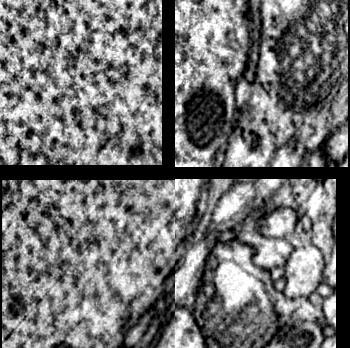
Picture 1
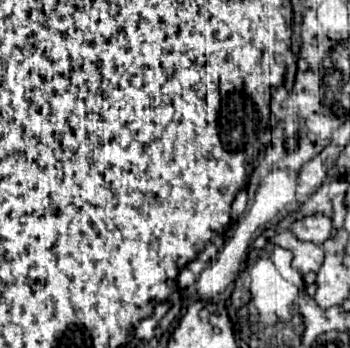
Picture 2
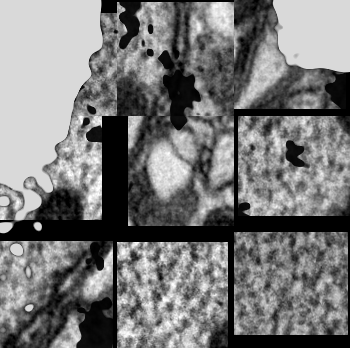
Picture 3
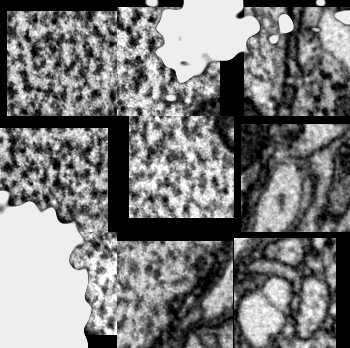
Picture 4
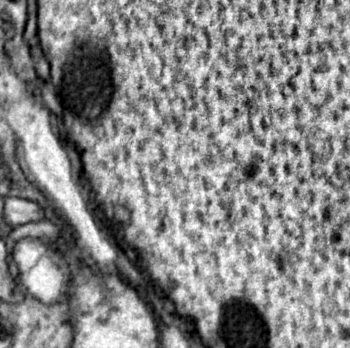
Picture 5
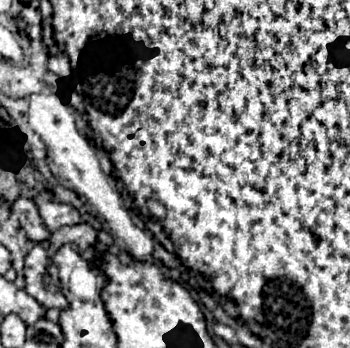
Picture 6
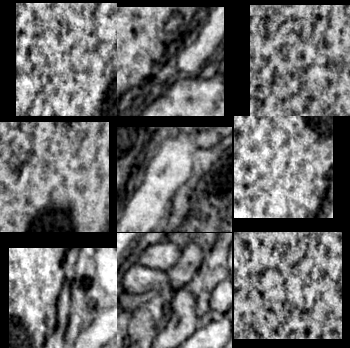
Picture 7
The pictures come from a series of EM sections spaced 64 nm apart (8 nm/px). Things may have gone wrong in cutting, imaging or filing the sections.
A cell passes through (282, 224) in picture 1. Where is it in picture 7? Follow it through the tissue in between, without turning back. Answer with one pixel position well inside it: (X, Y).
(160, 257)

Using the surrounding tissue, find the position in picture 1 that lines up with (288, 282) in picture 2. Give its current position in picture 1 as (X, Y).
(255, 278)

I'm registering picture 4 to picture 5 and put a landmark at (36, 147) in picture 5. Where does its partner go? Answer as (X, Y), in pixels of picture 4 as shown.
(290, 189)

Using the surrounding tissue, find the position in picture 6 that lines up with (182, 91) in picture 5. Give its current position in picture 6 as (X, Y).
(204, 80)

